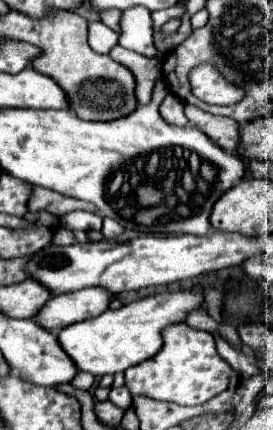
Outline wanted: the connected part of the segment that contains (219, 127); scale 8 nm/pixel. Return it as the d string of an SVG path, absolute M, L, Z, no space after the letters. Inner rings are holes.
M186 105L184 107L184 115L188 117L190 125L202 129L202 133L206 133L220 149L224 149L226 153L234 153L236 151L238 123L234 119L210 115L210 113L194 107L194 105Z

